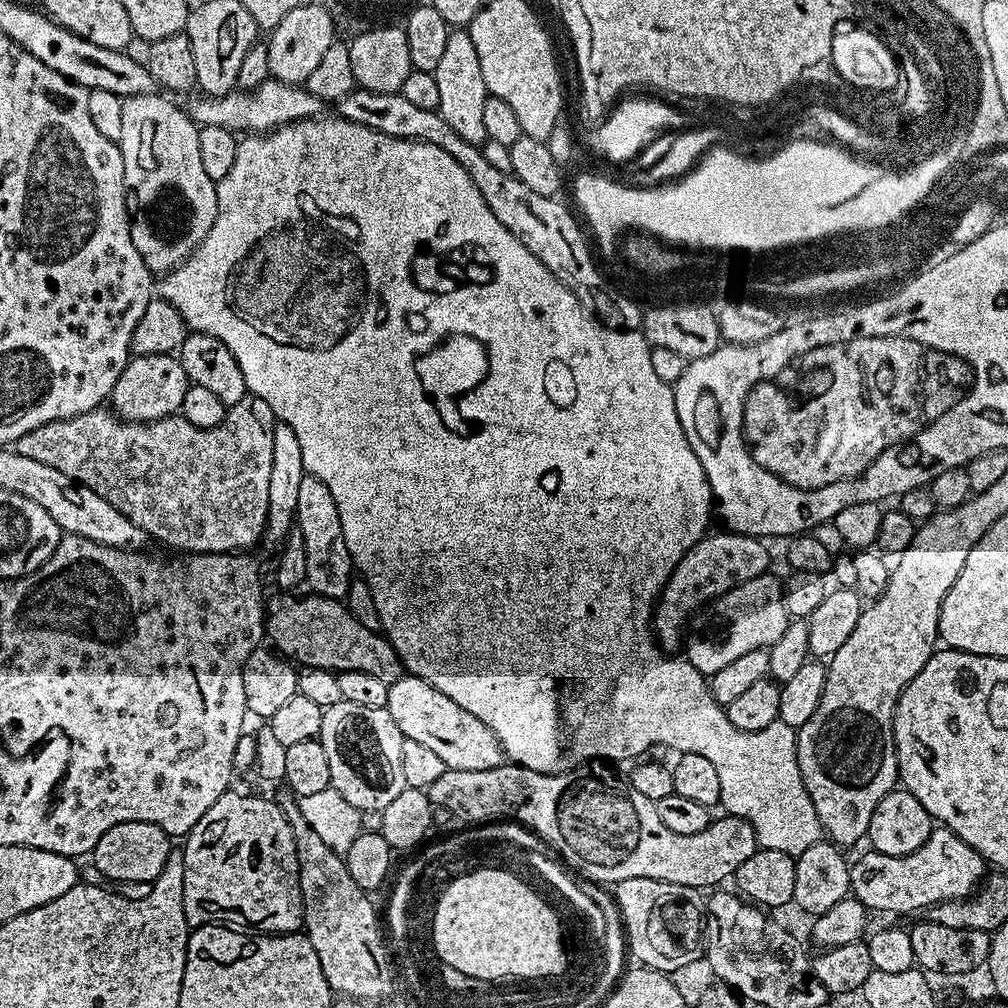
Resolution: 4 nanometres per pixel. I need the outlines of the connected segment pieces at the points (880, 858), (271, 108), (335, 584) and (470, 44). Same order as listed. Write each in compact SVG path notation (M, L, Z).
M943 826L933 827L930 838L918 850L901 856L891 856L871 850L865 851L865 856L860 856L850 864L850 892L856 899L864 903L865 908L893 908L896 912L916 912L927 910L933 904L941 904L943 900L963 900L972 893L973 888L984 879L986 875L986 862L958 834Z
M269 78L262 82L255 90L233 90L224 96L197 95L192 105L187 105L186 111L198 126L222 126L237 134L267 134L284 124L295 124L297 120L310 120L321 115L322 101L314 98L307 87L294 84L284 84L280 80Z
M304 475L298 489L298 510L295 527L302 534L306 546L306 584L315 595L343 601L354 579L354 565L350 550L346 550L346 538L342 538L342 518L338 518L338 506L334 506L334 494L318 478Z
M467 30L449 31L446 38L446 51L442 53L442 58L438 62L436 81L438 82L438 111L446 122L450 122L450 127L466 138L466 142L483 145L488 139L486 134L486 98L488 97L488 87L486 82L482 82L482 66L478 62L478 50L474 50L474 42L470 38Z

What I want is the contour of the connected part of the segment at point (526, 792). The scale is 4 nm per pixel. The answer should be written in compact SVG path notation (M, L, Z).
M511 762L490 770L449 768L426 791L437 809L460 812L462 819L472 820L468 822L503 818L531 829L583 879L599 886L614 886L626 878L654 878L712 890L727 876L735 877L738 866L756 852L756 831L737 816L721 815L698 834L674 834L658 818L656 801L633 792L608 768L604 762L571 772L539 772Z

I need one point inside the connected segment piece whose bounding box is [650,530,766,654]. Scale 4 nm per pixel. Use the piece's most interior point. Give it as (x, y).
(717, 563)

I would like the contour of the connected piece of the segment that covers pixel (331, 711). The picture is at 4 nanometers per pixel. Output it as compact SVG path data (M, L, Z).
M338 702L338 706L330 706L324 709L322 718L322 730L318 737L322 742L322 747L326 750L328 761L330 762L330 778L332 786L338 794L342 794L351 806L357 808L361 813L364 811L383 812L402 790L408 787L406 778L402 771L402 742L404 735L402 730L390 718L387 708L382 710L370 710L366 706L358 706L354 702Z

